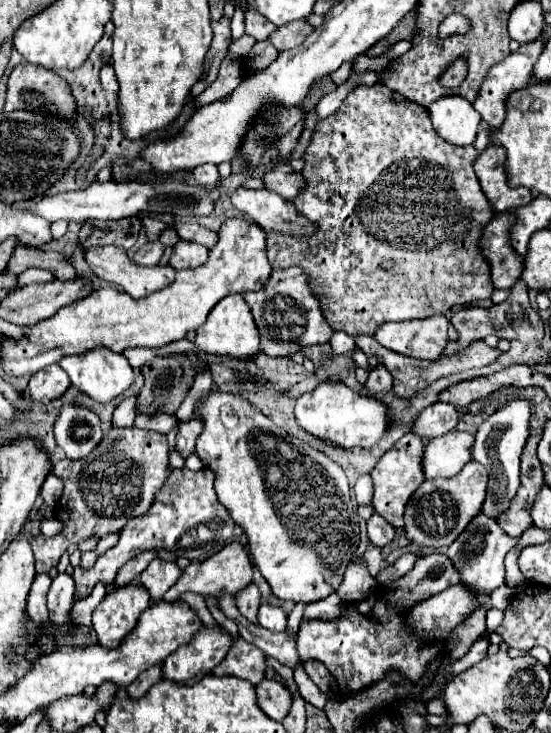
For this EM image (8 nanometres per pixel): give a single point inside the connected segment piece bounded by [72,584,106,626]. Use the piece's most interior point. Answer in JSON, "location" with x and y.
{"location":[82,612]}

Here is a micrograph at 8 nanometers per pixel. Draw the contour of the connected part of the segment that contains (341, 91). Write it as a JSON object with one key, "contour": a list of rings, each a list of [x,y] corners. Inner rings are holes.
{"contour":[[[368,72],[368,74],[364,74],[364,76],[350,76],[350,80],[348,80],[346,84],[342,84],[342,86],[338,86],[334,92],[326,94],[326,96],[318,102],[318,106],[316,106],[316,116],[318,116],[318,120],[324,120],[324,118],[330,116],[334,110],[338,110],[340,104],[342,104],[342,100],[346,98],[346,94],[348,94],[350,90],[354,90],[356,86],[360,86],[360,84],[378,84],[376,72]]]}

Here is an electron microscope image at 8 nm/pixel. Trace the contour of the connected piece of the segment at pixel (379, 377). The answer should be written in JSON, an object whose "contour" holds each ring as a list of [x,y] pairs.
{"contour":[[[382,364],[370,372],[368,382],[366,382],[366,390],[368,390],[370,394],[390,392],[390,390],[392,390],[392,376],[390,376],[390,372],[388,372]]]}

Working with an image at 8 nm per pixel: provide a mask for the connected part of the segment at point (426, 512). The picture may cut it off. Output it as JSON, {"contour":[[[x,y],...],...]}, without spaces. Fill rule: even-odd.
{"contour":[[[468,462],[452,478],[434,478],[432,482],[424,480],[424,484],[416,490],[416,494],[412,494],[406,506],[406,538],[418,546],[450,546],[450,542],[454,542],[464,532],[470,520],[480,514],[486,496],[486,486],[488,472],[478,462]]]}

